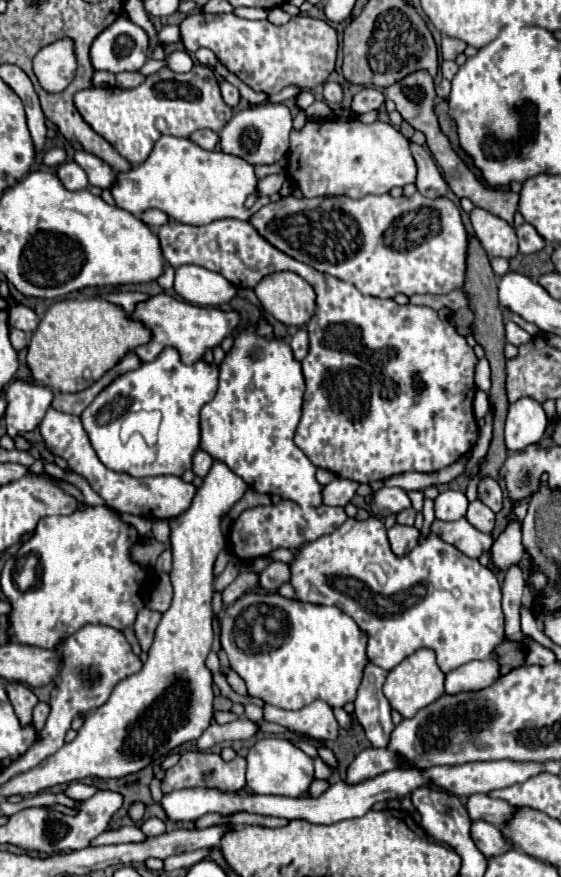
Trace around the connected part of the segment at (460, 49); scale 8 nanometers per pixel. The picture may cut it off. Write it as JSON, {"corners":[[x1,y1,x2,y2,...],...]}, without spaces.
{"corners":[[442,37,440,49,442,49,442,59,456,59,456,55,464,53,466,43,460,39,454,39,454,37]]}

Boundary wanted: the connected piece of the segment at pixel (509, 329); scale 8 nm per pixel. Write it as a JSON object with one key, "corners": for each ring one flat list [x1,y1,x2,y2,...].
{"corners":[[506,321,504,329,506,329,506,341,512,343,512,345,516,345,516,347,520,347,522,343,528,343,528,341,532,339,532,337,530,337,522,327,518,327,514,321]]}

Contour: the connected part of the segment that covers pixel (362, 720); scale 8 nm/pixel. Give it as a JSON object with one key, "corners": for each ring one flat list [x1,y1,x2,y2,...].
{"corners":[[368,663,364,669,362,685,358,689,358,697,354,701,356,719,364,727,366,739,374,749,388,747,388,739,394,729,394,723,390,719,390,703,382,693,386,675,388,671]]}

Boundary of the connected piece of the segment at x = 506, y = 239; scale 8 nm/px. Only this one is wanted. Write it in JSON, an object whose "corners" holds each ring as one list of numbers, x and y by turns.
{"corners":[[474,207,474,211,470,213,470,221,472,221,472,229,474,235,480,239,486,255,492,257,504,257,504,259,512,259,518,253,518,239,516,239,516,231,500,217]]}

